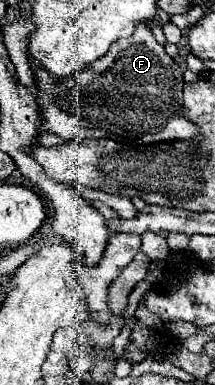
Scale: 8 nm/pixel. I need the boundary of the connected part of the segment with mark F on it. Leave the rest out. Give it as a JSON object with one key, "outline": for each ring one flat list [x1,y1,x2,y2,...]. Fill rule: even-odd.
{"outline":[[139,23,135,33,127,39,119,39,113,43,105,57,97,59,71,79,53,79,49,71,41,71,41,67,33,67,33,59,29,59,35,83,37,83,37,103,41,115,41,131,55,133,65,141,85,141,85,139,115,139,119,143,129,145,149,145,157,141,171,139,195,139,197,127,183,117,183,73,177,63,165,53,165,49,155,41,151,29,145,23]]}

